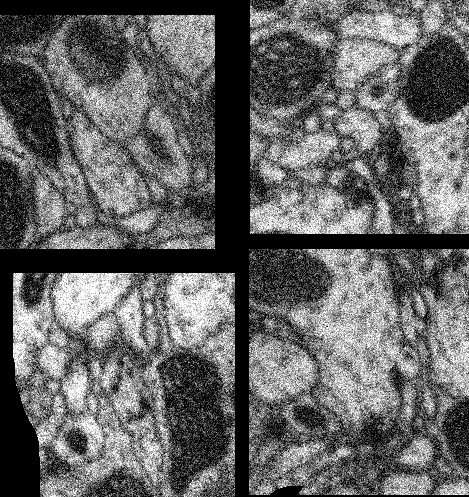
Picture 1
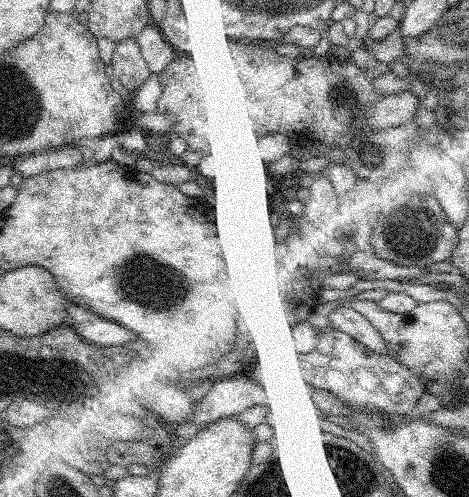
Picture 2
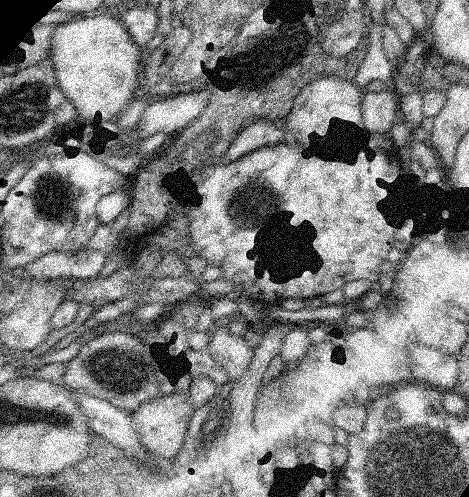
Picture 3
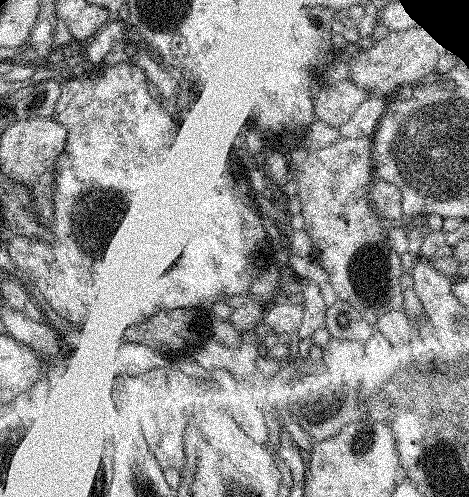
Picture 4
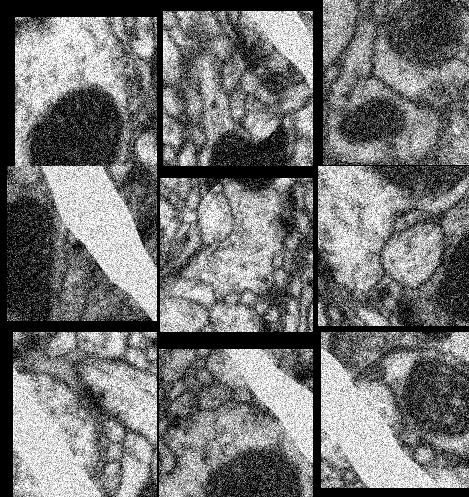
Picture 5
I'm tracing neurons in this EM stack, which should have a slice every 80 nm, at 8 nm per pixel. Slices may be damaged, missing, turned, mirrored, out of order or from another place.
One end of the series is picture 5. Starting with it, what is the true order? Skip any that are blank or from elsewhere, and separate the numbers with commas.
5, 1, 4, 2, 3

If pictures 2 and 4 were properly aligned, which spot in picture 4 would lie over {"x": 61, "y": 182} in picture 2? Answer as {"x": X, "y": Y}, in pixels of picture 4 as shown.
{"x": 141, "y": 93}

